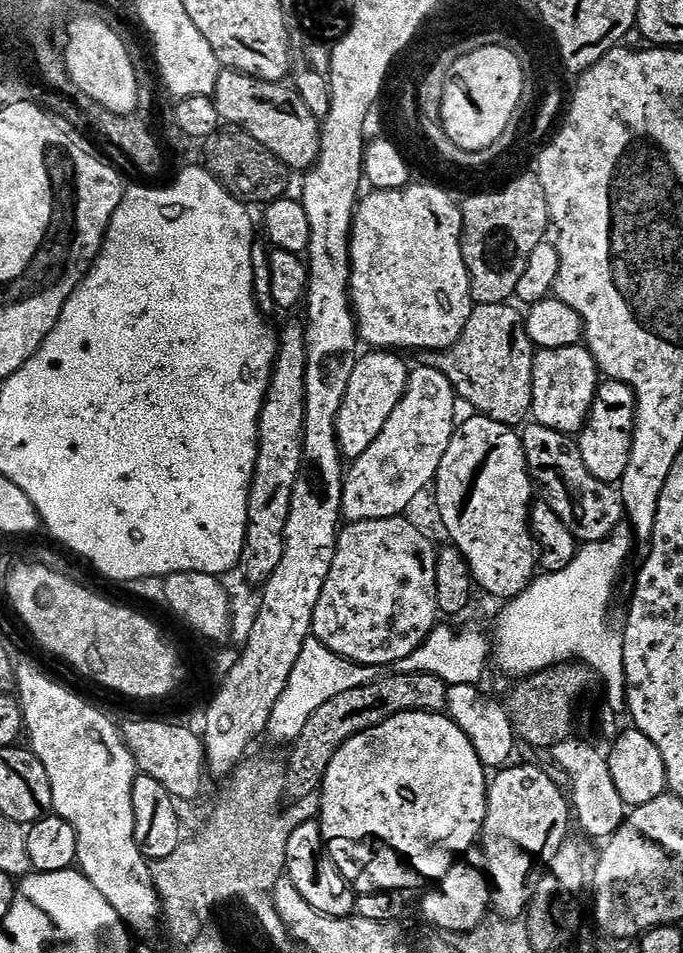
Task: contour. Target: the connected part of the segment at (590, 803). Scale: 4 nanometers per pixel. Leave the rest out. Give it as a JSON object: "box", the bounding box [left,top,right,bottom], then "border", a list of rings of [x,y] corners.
{"box":[550,738,626,840],"border":[[[571,738],[550,748],[554,763],[559,769],[564,770],[572,779],[574,800],[571,809],[581,828],[594,838],[607,840],[621,827],[626,815],[626,805],[622,802],[618,788],[611,777],[609,762],[605,753],[592,745]]]}

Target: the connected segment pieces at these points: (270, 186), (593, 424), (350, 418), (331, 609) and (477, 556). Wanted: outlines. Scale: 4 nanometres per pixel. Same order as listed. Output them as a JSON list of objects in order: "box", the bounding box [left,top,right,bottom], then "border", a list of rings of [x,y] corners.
[{"box":[202,126,289,206],"border":[[[220,126],[203,141],[202,146],[203,167],[237,200],[249,205],[267,206],[287,193],[284,191],[288,188],[289,168],[274,154],[270,154],[270,150],[266,150],[266,146],[258,142],[258,138],[250,138],[250,134],[246,134],[241,128]]]},{"box":[578,379,636,486],"border":[[[605,379],[600,387],[596,389],[596,397],[592,403],[592,409],[588,420],[578,433],[578,443],[582,462],[586,462],[586,470],[594,474],[602,482],[613,486],[619,485],[622,474],[626,474],[626,462],[630,462],[630,450],[632,449],[632,427],[636,421],[636,396],[631,388],[621,380]]]},{"box":[336,350,410,461],"border":[[[368,350],[357,359],[354,366],[354,374],[350,374],[350,386],[346,386],[346,396],[342,398],[342,406],[338,410],[338,418],[336,419],[336,440],[340,443],[341,453],[349,461],[354,461],[360,455],[366,453],[366,448],[370,446],[378,434],[382,433],[386,420],[390,418],[394,408],[398,406],[398,402],[403,397],[403,392],[407,388],[408,376],[410,373],[409,366],[403,364],[399,360],[397,353],[392,350]]]},{"box":[312,515,438,666],"border":[[[403,515],[388,518],[378,518],[374,521],[354,521],[345,523],[341,527],[340,535],[336,537],[336,553],[334,562],[330,566],[330,574],[326,578],[326,586],[322,586],[322,598],[318,598],[318,606],[314,610],[312,619],[312,636],[321,640],[334,654],[344,656],[348,660],[353,660],[355,664],[371,664],[373,666],[395,666],[402,658],[414,654],[418,646],[437,627],[438,611],[435,590],[435,566],[437,549],[432,548],[430,541],[424,537],[424,532],[420,528],[415,528]]]},{"box":[434,414,538,600],"border":[[[472,414],[472,417],[464,419],[455,427],[453,436],[448,444],[448,449],[442,457],[442,462],[437,470],[436,479],[434,481],[434,489],[436,488],[436,506],[438,514],[442,520],[443,526],[446,528],[450,538],[449,541],[453,546],[463,554],[464,559],[469,564],[470,573],[475,585],[486,590],[486,594],[498,600],[509,600],[516,597],[522,590],[529,587],[538,572],[538,549],[530,529],[530,512],[534,502],[534,485],[532,478],[528,472],[528,460],[525,457],[523,437],[510,426],[493,420],[488,416],[481,414]]]}]

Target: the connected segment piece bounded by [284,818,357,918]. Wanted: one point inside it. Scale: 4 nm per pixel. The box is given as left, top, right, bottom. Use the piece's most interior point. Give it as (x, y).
(315, 876)

